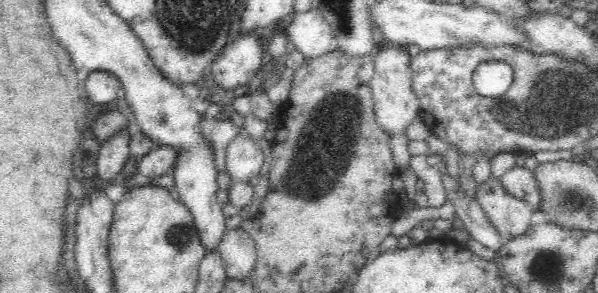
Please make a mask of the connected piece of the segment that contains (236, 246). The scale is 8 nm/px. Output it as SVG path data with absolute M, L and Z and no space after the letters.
M241 226L226 230L218 252L223 258L228 277L243 276L255 265L256 244Z

